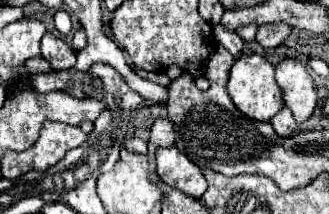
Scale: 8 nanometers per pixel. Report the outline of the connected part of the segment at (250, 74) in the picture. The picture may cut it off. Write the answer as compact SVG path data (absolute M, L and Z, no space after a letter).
M260 54L242 56L232 64L228 82L226 82L226 92L242 114L246 114L252 120L260 120L260 122L268 122L284 106L282 92L274 80L274 66Z

